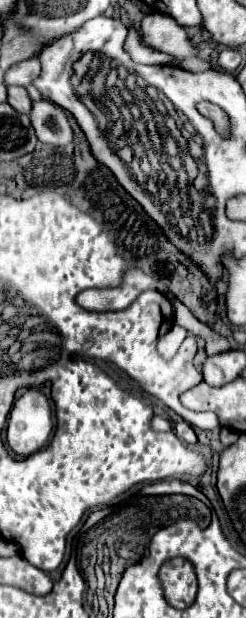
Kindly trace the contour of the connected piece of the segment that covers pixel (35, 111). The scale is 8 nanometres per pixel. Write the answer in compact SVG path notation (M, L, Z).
M41 99L33 103L31 109L31 125L37 133L37 139L49 145L65 147L73 143L75 133L71 127L73 117L63 107L57 107L55 103Z

